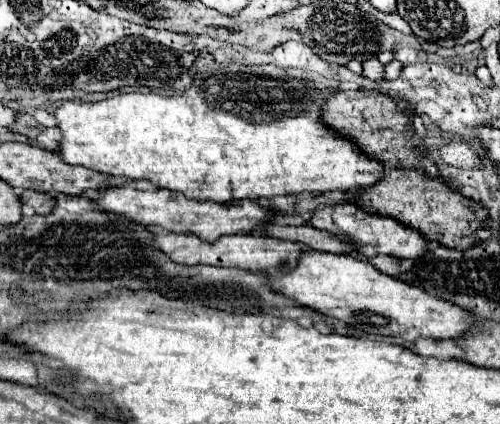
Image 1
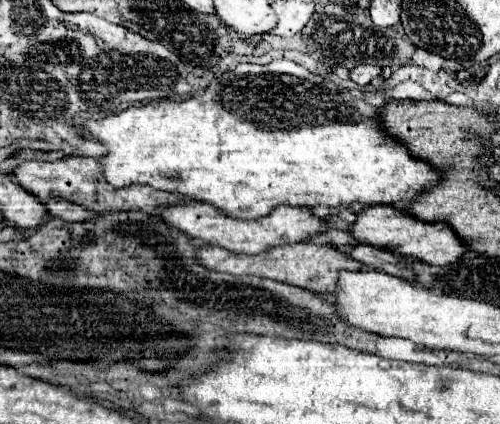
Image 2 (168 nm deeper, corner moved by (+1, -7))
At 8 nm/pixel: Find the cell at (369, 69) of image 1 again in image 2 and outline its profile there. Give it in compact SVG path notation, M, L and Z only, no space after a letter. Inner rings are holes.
M356 66L352 72L350 72L350 78L358 84L358 86L366 86L372 82L372 78L376 78L380 74L378 68L374 66Z

